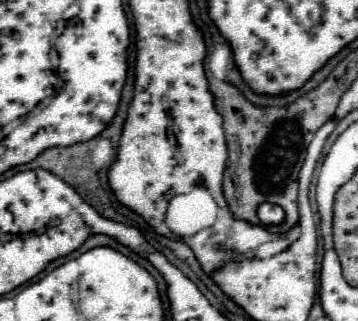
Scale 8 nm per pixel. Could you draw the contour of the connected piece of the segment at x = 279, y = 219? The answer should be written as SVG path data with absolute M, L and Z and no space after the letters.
M264 202L258 208L258 218L266 226L278 226L284 222L284 210L280 210L280 206L276 206L276 204Z

